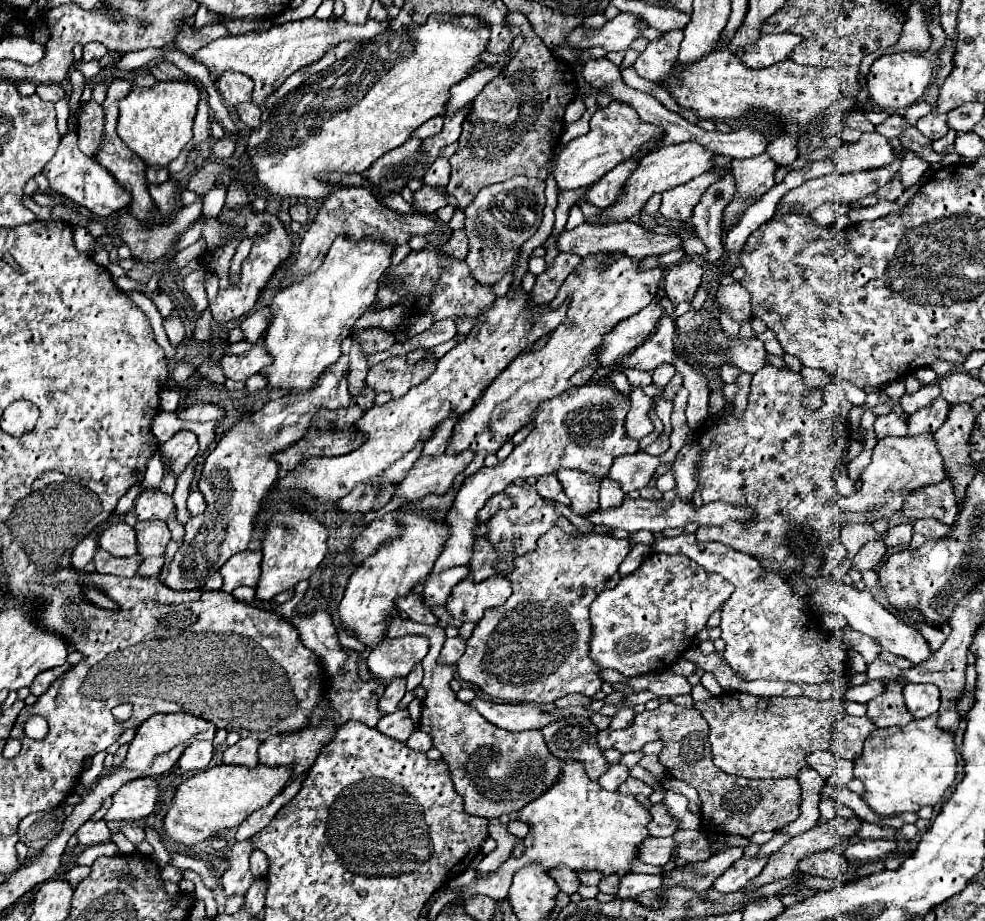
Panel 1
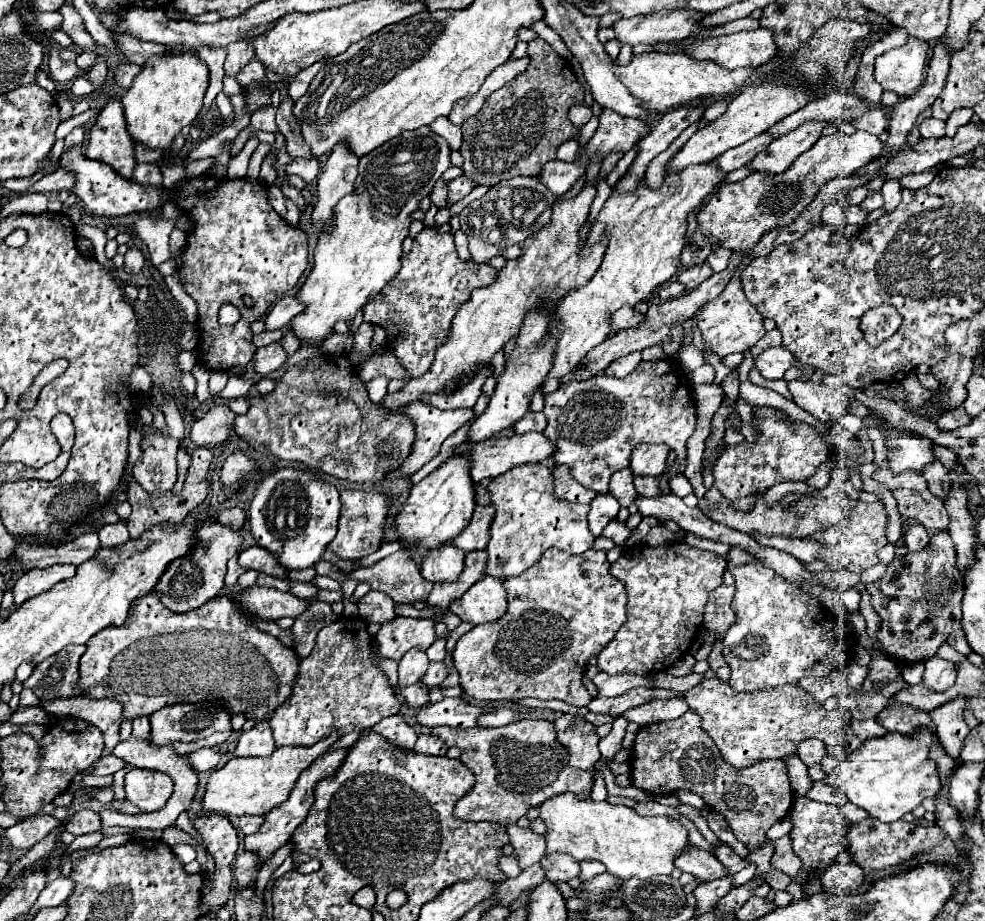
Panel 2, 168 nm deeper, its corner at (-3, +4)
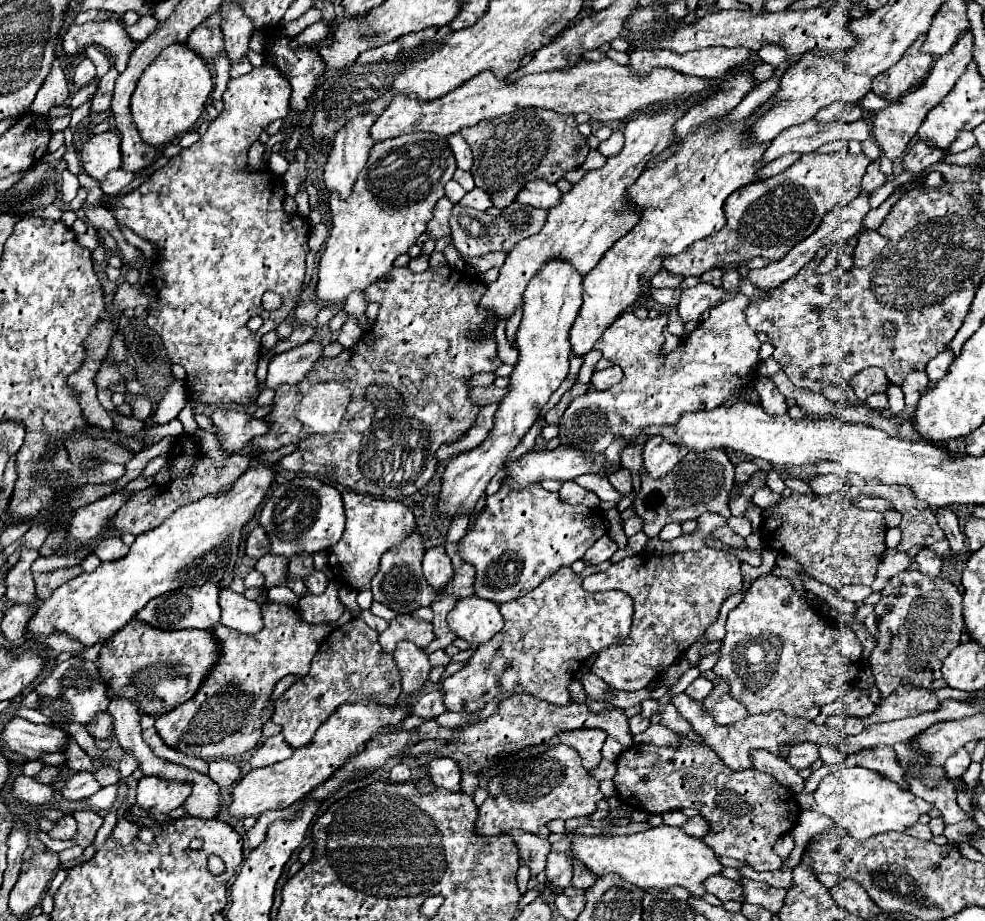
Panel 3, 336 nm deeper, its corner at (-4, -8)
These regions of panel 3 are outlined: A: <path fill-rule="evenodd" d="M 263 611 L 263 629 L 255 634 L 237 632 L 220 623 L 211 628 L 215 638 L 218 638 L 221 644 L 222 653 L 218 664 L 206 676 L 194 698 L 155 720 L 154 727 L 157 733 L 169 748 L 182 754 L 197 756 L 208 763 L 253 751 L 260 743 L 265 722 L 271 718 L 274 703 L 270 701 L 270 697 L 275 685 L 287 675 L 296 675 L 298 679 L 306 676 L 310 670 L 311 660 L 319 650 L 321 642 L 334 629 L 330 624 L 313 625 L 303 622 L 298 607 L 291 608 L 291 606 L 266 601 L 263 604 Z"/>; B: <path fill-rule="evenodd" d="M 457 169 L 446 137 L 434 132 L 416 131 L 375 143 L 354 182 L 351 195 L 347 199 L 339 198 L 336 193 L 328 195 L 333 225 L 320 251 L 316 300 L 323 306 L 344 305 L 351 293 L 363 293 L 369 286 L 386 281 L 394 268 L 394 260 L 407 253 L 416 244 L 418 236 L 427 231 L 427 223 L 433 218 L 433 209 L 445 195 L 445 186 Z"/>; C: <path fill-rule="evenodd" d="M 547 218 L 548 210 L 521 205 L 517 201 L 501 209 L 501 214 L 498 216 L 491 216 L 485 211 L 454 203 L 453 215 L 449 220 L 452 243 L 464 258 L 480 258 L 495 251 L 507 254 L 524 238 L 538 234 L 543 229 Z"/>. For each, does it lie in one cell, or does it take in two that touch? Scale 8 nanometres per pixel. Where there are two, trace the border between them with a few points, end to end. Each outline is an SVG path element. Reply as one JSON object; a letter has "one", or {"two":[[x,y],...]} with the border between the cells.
{"A":"one","B":"one","C":"one"}

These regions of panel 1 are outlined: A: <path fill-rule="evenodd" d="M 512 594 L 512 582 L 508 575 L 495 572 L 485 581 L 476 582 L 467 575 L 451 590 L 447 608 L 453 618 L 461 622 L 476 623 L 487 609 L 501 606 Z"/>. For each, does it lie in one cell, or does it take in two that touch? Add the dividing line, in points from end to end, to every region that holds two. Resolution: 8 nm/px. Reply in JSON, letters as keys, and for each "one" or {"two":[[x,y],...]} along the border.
{"A":"one"}

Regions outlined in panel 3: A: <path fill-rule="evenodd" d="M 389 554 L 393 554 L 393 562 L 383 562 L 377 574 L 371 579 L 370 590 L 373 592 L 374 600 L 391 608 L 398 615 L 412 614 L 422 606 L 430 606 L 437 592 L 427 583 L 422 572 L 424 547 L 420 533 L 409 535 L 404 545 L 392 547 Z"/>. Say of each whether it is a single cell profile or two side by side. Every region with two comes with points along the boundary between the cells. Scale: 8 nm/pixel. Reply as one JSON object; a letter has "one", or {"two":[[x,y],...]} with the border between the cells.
{"A":"one"}

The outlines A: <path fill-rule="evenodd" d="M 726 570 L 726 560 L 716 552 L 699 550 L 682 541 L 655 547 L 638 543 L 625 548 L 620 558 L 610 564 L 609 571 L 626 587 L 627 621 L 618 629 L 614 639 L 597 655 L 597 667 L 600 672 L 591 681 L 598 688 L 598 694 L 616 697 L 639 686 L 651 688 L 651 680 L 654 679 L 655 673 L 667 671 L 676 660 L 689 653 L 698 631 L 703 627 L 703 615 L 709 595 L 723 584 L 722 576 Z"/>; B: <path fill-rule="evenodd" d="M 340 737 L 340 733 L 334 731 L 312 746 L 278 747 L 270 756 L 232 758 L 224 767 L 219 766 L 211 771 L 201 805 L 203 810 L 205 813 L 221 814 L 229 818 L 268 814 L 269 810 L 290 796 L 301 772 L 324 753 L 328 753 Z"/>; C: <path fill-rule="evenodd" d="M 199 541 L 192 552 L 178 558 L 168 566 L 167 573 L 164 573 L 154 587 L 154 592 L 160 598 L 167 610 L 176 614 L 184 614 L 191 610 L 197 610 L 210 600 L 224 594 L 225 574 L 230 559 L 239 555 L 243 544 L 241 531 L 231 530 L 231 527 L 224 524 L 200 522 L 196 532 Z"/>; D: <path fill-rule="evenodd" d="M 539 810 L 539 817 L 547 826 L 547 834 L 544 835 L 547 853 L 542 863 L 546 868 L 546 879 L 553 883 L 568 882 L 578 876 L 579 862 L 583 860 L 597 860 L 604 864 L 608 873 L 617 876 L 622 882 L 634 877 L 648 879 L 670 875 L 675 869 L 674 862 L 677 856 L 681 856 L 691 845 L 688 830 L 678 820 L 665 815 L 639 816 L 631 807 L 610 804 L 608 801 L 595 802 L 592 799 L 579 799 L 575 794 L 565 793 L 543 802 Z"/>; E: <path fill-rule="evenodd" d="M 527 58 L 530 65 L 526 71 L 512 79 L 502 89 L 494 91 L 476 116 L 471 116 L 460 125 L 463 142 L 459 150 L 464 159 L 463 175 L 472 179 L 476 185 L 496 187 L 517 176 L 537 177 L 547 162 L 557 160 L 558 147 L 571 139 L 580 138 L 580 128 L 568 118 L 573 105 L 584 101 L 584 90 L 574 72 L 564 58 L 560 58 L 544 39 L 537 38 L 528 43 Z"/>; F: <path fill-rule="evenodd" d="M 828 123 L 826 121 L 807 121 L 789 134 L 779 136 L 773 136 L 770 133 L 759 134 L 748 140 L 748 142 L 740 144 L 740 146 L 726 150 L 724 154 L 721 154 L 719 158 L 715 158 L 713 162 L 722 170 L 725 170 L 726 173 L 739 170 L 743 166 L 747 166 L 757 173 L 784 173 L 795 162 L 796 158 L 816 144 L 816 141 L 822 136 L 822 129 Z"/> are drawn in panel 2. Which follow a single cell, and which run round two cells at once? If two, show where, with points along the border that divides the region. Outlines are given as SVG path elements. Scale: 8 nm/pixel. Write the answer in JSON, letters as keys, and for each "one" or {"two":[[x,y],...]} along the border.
{"A":{"two":[[600,671],[611,674],[627,672],[639,675],[651,673],[653,675]]},"B":"one","C":"one","D":{"two":[[547,853],[567,853],[578,862]]},"E":"one","F":{"two":[[777,136],[763,150],[759,151],[747,165]]}}

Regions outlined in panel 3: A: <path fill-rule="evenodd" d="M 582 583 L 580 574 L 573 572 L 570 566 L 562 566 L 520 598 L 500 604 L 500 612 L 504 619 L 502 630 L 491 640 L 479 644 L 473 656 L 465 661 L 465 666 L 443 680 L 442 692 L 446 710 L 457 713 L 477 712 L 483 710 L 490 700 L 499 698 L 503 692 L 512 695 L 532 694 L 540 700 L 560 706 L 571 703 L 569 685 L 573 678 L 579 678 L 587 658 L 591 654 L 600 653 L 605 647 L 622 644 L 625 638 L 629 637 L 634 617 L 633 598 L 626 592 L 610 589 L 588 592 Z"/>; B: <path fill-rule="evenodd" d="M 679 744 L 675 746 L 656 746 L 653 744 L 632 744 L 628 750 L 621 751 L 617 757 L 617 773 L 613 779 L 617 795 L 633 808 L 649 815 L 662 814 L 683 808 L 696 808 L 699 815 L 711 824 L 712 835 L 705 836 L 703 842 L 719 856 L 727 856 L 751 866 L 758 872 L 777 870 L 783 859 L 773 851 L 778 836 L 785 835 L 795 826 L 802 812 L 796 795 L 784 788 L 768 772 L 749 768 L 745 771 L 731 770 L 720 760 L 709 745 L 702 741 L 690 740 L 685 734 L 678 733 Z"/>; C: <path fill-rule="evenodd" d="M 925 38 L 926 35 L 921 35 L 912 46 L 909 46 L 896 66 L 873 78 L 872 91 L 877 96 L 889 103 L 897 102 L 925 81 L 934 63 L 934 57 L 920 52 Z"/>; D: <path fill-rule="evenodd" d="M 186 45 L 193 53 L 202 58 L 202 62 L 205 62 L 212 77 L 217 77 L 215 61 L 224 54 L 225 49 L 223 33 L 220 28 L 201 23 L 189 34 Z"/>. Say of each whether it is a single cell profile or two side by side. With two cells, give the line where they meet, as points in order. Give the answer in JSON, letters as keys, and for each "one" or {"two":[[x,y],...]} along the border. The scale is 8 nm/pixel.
{"A":"one","B":"one","C":"one","D":"one"}

